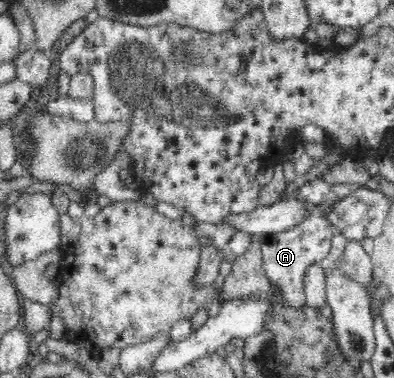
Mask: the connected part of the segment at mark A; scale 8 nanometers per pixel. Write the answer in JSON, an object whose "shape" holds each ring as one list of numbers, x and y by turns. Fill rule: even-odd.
{"shape":[[334,197,320,204,305,202,303,207,305,216,296,225,286,231,258,237,266,276,270,282,283,289,285,299,297,309,306,303,304,286,302,286,302,277,306,273,306,267,314,263,320,264,327,257,331,250,332,238,338,232,334,224,327,219,327,211,333,205,333,200]]}

